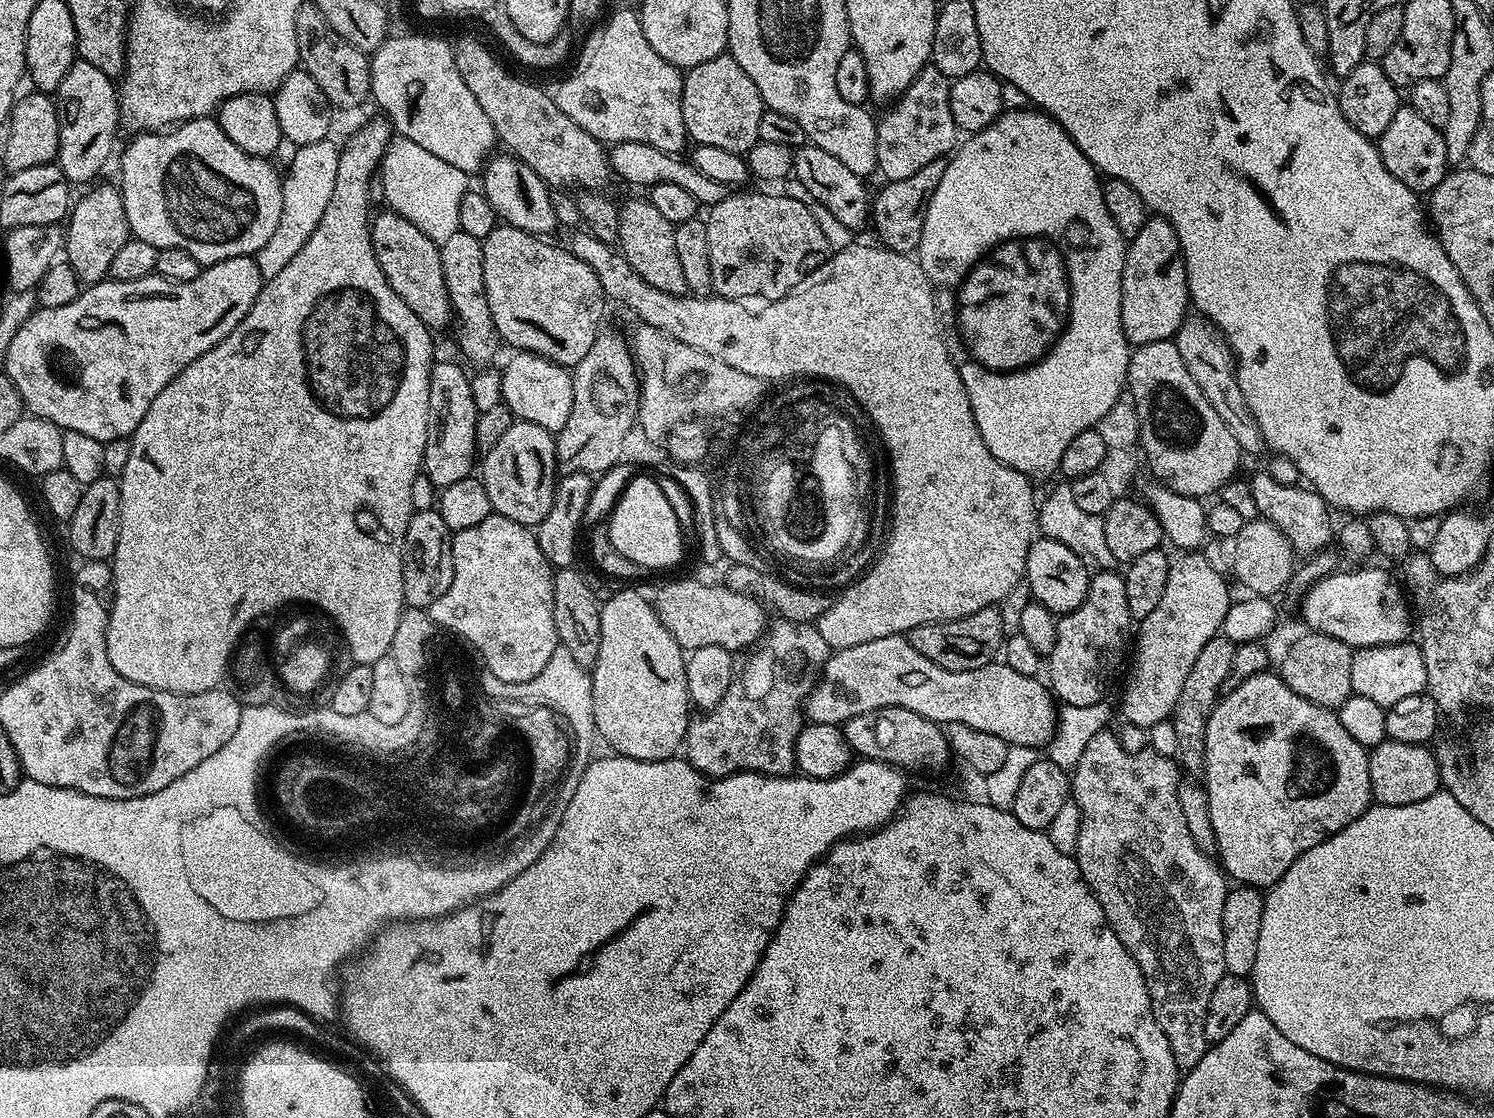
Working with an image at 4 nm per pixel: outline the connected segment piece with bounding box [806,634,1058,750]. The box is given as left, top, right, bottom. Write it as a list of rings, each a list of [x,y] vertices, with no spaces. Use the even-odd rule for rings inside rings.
[[[904,634],[887,636],[833,651],[806,697],[807,719],[813,724],[843,726],[851,716],[876,708],[905,708],[941,726],[966,722],[974,730],[998,734],[1017,748],[1040,750],[1051,744],[1058,723],[1058,704],[1037,677],[1018,674],[1003,662],[978,670],[946,670],[918,654],[910,642],[904,644],[907,639]]]

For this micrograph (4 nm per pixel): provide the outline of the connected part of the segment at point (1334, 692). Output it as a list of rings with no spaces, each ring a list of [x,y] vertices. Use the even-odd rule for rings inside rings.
[[[1309,631],[1308,636],[1300,636],[1288,648],[1284,661],[1278,667],[1278,674],[1294,690],[1310,702],[1323,708],[1338,710],[1354,695],[1350,682],[1353,647],[1325,632]]]

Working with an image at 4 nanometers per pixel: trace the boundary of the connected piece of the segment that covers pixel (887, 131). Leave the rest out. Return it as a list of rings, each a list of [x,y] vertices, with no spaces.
[[[929,62],[916,75],[914,82],[910,82],[908,89],[891,101],[889,108],[892,109],[877,119],[876,166],[885,181],[910,178],[910,174],[922,170],[922,166],[945,159],[957,147],[958,129],[950,110],[951,88],[948,76]]]

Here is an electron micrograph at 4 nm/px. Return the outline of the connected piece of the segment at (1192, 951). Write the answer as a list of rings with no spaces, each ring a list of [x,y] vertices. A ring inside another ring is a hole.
[[[1105,730],[1094,734],[1094,738],[1090,738],[1086,750],[1082,750],[1082,758],[1078,758],[1076,767],[1071,769],[1070,796],[1075,800],[1080,811],[1080,829],[1074,855],[1077,866],[1082,870],[1082,878],[1090,886],[1094,898],[1098,898],[1114,934],[1118,934],[1122,946],[1126,946],[1126,950],[1132,955],[1134,962],[1138,962],[1138,970],[1142,970],[1142,978],[1146,982],[1146,990],[1150,994],[1154,1018],[1158,1022],[1158,1026],[1162,1026],[1162,1034],[1166,1034],[1166,1042],[1170,1042],[1170,1054],[1174,1054],[1177,1069],[1191,1070],[1194,1066],[1198,1066],[1198,1062],[1202,1062],[1202,1058],[1209,1050],[1210,1045],[1206,1038],[1206,1026],[1204,1025],[1206,1002],[1210,1002],[1210,994],[1214,994],[1214,986],[1218,986],[1218,982],[1226,974],[1223,962],[1222,910],[1230,884],[1221,865],[1213,857],[1198,850],[1194,837],[1190,835],[1190,829],[1186,826],[1186,818],[1182,815],[1182,806],[1178,806],[1178,786],[1181,779],[1181,769],[1172,756],[1163,756],[1160,752],[1127,752],[1120,745],[1119,738],[1112,733],[1112,730]]]

